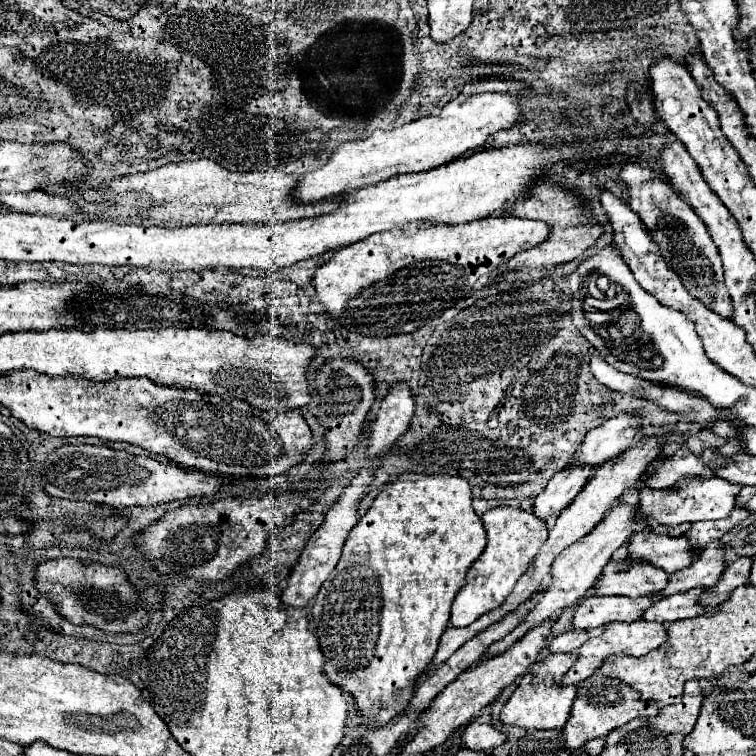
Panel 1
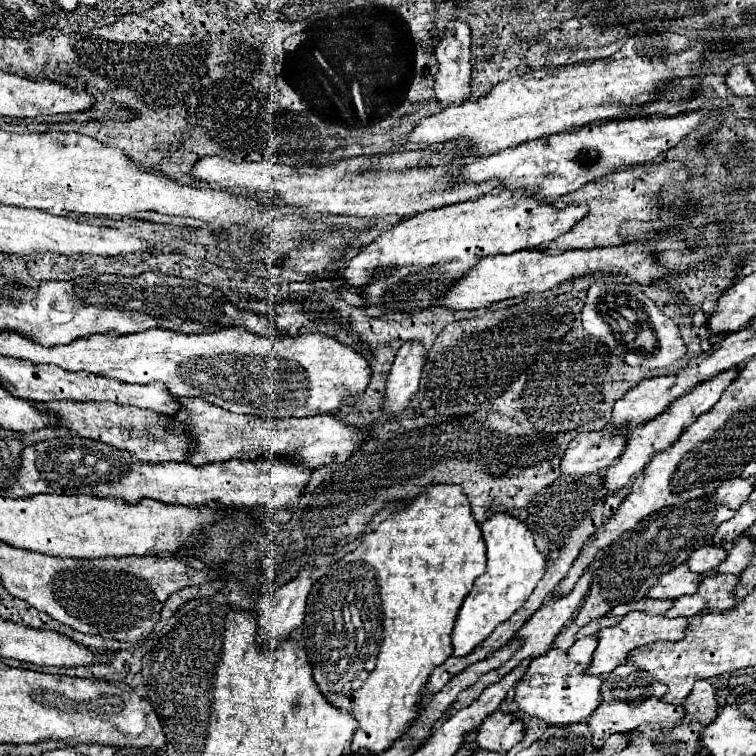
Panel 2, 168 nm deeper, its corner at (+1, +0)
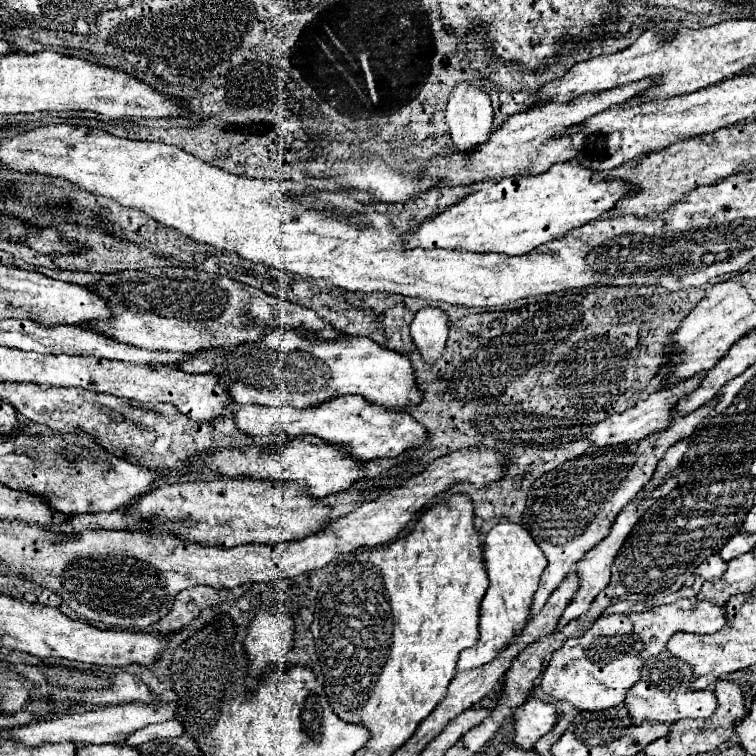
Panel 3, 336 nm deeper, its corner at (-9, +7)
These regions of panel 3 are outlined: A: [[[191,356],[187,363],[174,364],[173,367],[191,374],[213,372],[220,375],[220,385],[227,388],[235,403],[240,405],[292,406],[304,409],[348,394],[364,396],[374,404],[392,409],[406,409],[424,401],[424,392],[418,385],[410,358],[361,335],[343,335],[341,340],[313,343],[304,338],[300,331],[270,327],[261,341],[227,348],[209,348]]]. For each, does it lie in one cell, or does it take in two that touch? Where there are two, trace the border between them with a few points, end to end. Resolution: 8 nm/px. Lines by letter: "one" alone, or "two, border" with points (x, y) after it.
A: one

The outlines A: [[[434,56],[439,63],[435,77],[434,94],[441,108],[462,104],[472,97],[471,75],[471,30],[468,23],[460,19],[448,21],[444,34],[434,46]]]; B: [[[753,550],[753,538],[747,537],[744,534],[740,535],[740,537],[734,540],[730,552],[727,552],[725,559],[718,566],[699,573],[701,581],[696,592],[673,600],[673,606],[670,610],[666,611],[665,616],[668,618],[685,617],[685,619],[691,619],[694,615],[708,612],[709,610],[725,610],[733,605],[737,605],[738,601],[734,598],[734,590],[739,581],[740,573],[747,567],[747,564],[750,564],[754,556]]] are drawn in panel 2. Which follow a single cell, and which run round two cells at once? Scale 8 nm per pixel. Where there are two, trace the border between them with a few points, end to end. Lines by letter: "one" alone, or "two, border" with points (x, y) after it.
A: one
B: two, border (739, 575), (721, 573), (707, 575), (701, 580)

